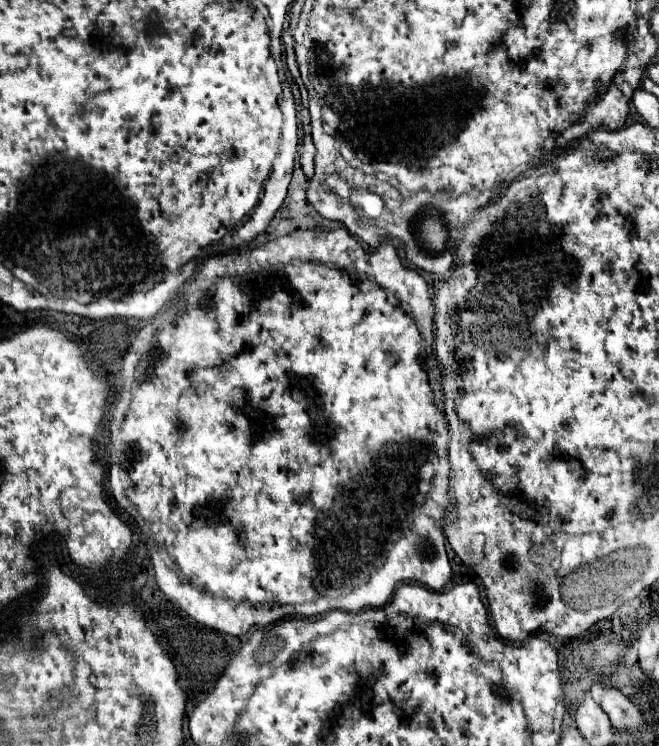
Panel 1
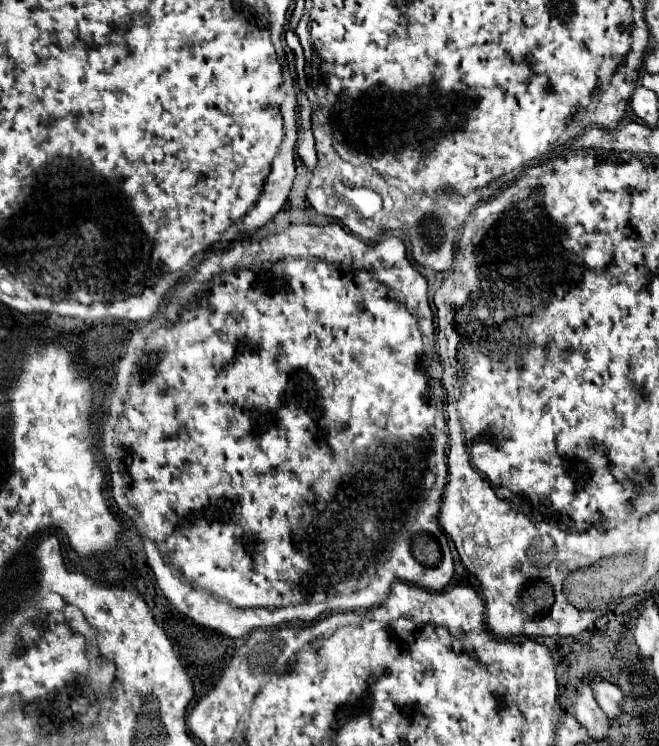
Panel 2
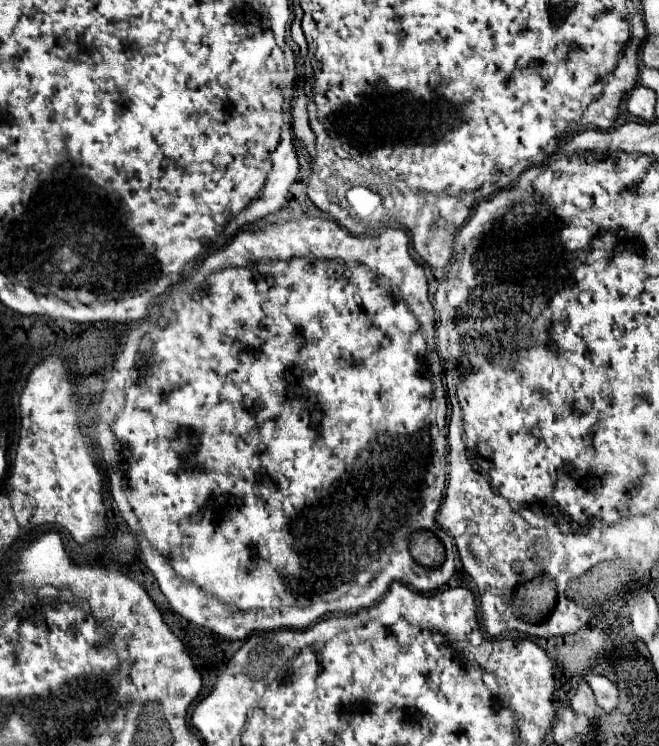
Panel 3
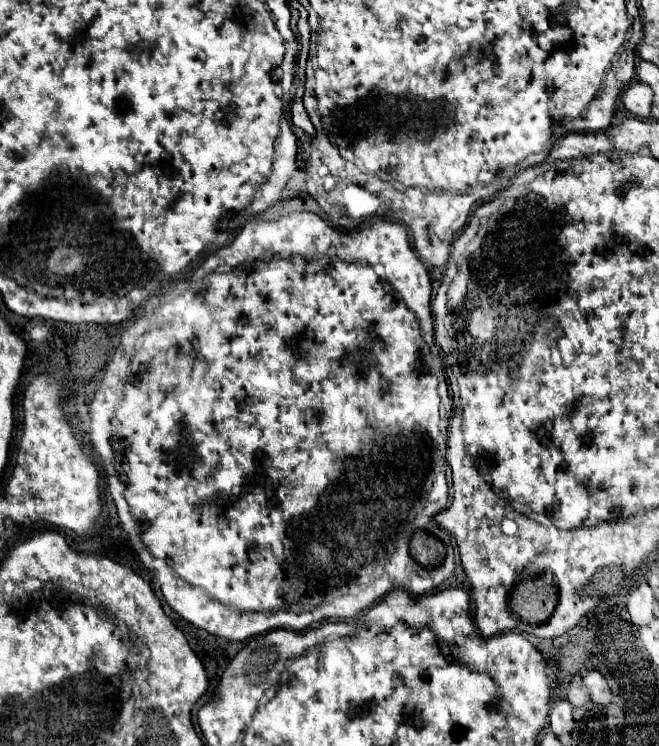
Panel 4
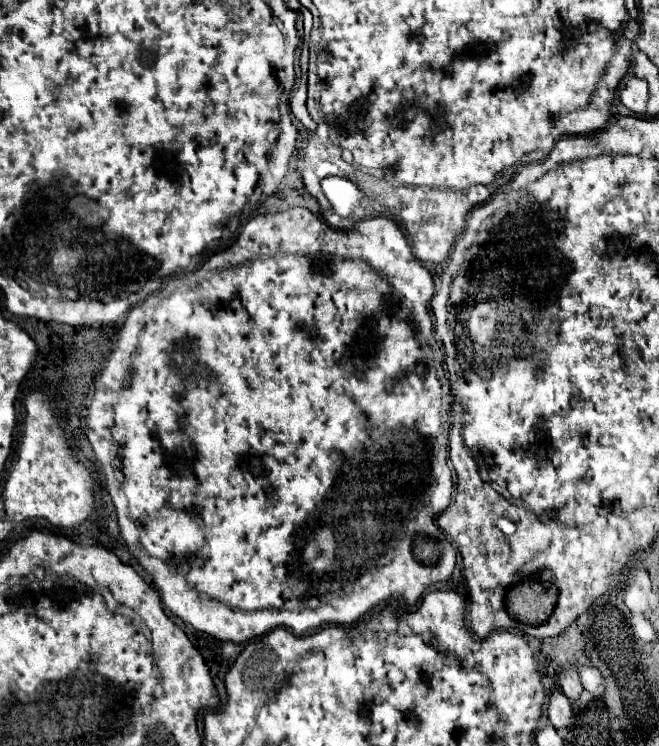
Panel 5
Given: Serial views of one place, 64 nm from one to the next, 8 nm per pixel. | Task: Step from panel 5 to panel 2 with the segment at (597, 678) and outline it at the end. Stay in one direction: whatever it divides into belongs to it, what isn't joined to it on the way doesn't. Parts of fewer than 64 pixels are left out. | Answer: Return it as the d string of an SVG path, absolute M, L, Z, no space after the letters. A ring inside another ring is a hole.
M594 680L592 688L596 692L596 702L598 706L608 714L610 720L616 720L622 716L622 704L624 704L624 694L618 686L604 682L604 680Z

